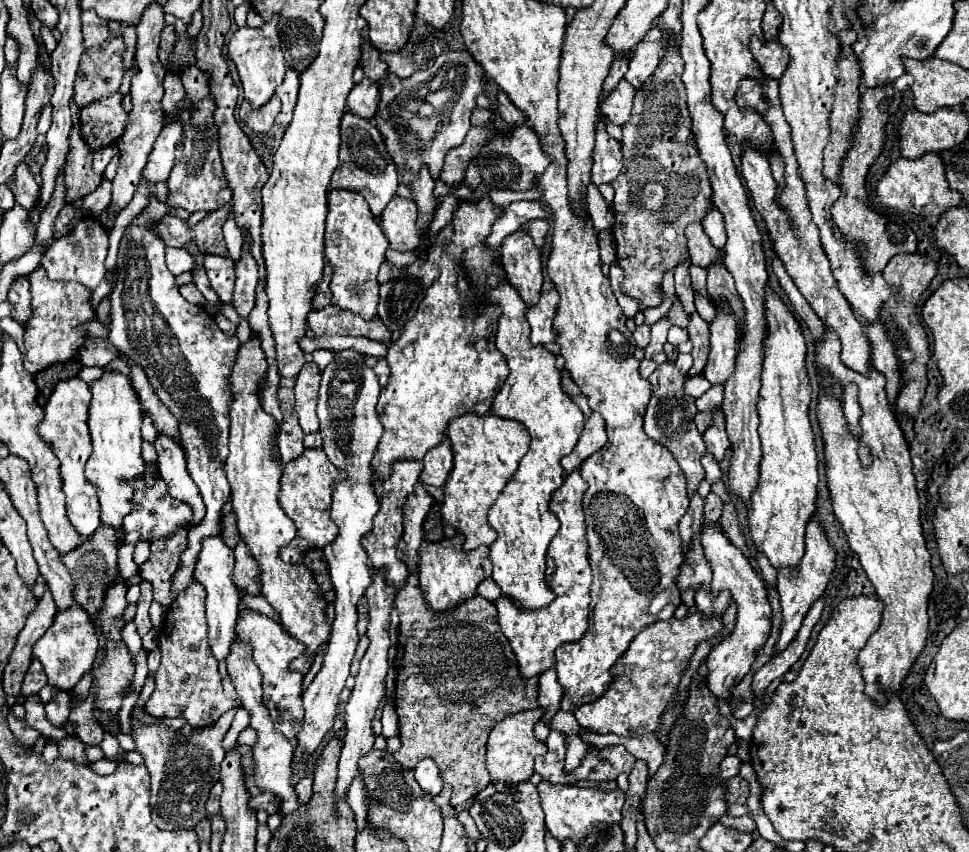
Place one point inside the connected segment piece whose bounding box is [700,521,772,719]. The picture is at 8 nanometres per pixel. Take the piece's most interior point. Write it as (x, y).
(729, 661)

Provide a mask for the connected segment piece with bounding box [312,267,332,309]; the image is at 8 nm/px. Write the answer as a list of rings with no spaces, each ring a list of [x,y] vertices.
[[[324,267],[324,277],[322,277],[320,287],[318,287],[318,291],[316,291],[316,297],[314,297],[314,301],[312,301],[314,309],[322,309],[322,307],[326,307],[326,305],[330,303],[332,293],[330,293],[330,287],[328,287],[328,285],[330,285],[330,269]]]

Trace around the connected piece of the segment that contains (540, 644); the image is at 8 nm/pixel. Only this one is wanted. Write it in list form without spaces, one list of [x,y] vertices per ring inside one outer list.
[[[572,471],[566,475],[562,487],[558,487],[552,495],[550,501],[550,511],[558,517],[560,529],[552,537],[548,553],[546,553],[546,583],[554,591],[556,599],[548,607],[534,609],[534,611],[524,611],[516,607],[516,603],[502,595],[496,601],[498,607],[498,623],[506,639],[510,641],[514,655],[518,659],[520,673],[524,677],[538,677],[538,703],[544,707],[544,717],[540,723],[534,727],[534,735],[540,741],[546,741],[550,733],[550,721],[560,709],[560,699],[562,699],[562,687],[556,681],[556,669],[554,665],[554,651],[562,643],[572,643],[578,641],[588,627],[588,605],[590,605],[590,581],[592,581],[592,571],[588,565],[588,543],[584,541],[584,515],[582,515],[582,495],[588,489],[584,485],[580,471]]]

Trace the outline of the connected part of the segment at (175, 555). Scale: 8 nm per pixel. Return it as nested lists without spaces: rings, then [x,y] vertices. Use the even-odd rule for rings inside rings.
[[[180,529],[180,533],[174,533],[168,541],[154,541],[150,545],[152,553],[148,561],[140,567],[140,575],[148,577],[154,587],[154,601],[158,601],[164,607],[172,605],[170,589],[170,577],[176,571],[176,565],[180,561],[180,553],[186,547],[186,529]]]

